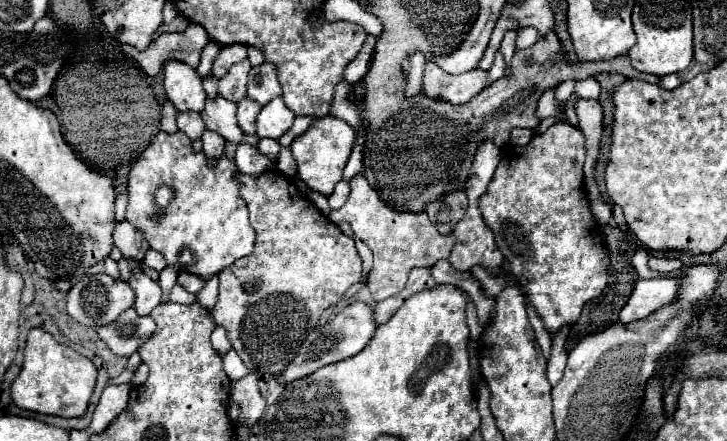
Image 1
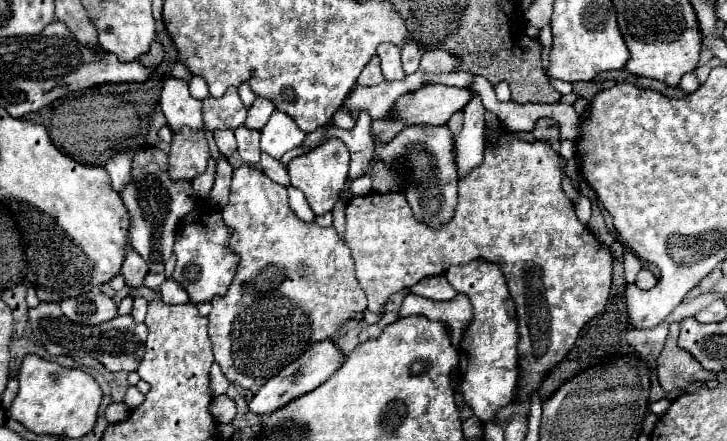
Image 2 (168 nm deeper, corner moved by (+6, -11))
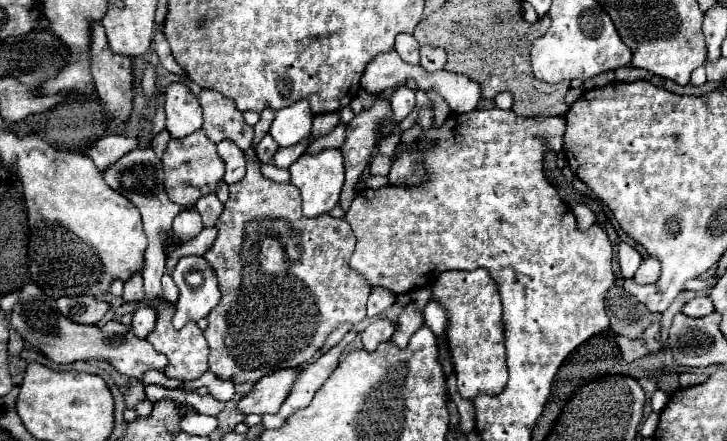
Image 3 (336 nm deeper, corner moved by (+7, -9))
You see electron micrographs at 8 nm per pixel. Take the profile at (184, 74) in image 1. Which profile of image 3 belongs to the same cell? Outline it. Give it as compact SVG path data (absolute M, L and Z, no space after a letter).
M176 82L166 90L166 130L172 138L184 138L202 128L202 108L198 98L184 82Z

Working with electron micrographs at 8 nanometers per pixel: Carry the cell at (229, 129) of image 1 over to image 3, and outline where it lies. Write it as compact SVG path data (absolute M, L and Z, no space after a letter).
M226 140L226 142L218 144L218 154L222 156L222 160L226 164L224 182L226 184L238 182L246 174L246 156L244 156L244 152L234 142Z

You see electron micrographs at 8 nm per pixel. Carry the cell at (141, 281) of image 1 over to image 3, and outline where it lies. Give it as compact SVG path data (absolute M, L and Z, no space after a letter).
M142 306L134 312L134 320L132 320L132 330L138 338L146 338L156 324L156 312L150 310L150 306Z

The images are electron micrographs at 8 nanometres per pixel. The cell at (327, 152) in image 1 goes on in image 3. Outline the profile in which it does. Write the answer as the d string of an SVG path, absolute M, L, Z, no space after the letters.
M324 150L316 156L312 154L302 154L290 168L290 176L292 176L292 184L300 190L302 194L302 214L308 218L320 216L330 212L338 200L340 200L340 192L344 186L344 162L342 162L342 152L340 150Z

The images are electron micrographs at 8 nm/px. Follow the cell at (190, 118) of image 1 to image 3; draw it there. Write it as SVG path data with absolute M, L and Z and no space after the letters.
M196 130L194 134L182 140L172 138L162 156L162 166L164 166L164 188L168 198L186 210L194 208L202 196L214 194L224 178L224 162L216 152L216 144L206 138L204 130Z

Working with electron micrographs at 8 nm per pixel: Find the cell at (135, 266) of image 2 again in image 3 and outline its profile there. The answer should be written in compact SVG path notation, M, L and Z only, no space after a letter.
M134 274L134 278L130 278L130 282L124 284L124 296L126 302L142 302L144 300L144 290L142 290L142 276Z

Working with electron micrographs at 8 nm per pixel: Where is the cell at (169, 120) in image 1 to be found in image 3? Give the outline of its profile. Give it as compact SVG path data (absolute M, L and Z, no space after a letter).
M162 130L162 132L160 132L160 134L150 142L150 148L156 152L156 156L158 156L158 158L162 158L162 154L164 154L164 150L166 150L168 140L170 140L170 134L168 134L166 130Z

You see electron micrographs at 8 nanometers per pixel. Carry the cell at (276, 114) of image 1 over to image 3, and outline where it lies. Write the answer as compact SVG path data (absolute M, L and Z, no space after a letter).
M308 100L294 102L292 106L278 110L276 118L272 122L272 128L270 128L270 136L282 148L304 140L312 132L312 118L314 118L314 114L310 114L310 112L312 110L310 110Z

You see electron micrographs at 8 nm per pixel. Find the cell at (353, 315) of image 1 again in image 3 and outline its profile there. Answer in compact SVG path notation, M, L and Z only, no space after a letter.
M278 370L278 374L262 378L254 384L250 394L242 396L236 408L242 414L276 414L288 392L292 390L292 384L298 378L298 374L298 370Z

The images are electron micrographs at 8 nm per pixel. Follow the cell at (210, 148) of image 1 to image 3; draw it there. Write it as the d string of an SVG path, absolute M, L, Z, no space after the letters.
M210 194L210 196L198 200L196 212L200 212L204 226L214 226L216 220L220 218L220 214L222 214L222 208L224 208L224 206L222 206L222 202L216 198L216 194Z

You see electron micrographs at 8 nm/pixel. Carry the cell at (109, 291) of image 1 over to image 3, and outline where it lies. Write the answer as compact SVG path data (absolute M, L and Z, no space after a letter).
M64 296L58 300L58 310L76 324L96 324L108 312L108 302L94 296Z

